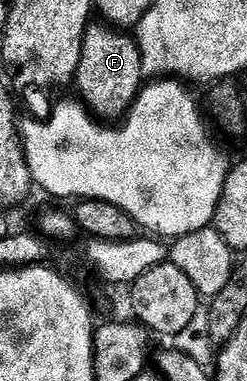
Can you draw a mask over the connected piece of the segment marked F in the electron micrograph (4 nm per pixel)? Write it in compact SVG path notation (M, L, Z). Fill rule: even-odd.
M100 20L89 24L84 32L82 60L78 60L74 79L75 89L81 90L81 101L89 111L104 120L121 119L140 93L144 79L142 56L135 37Z

